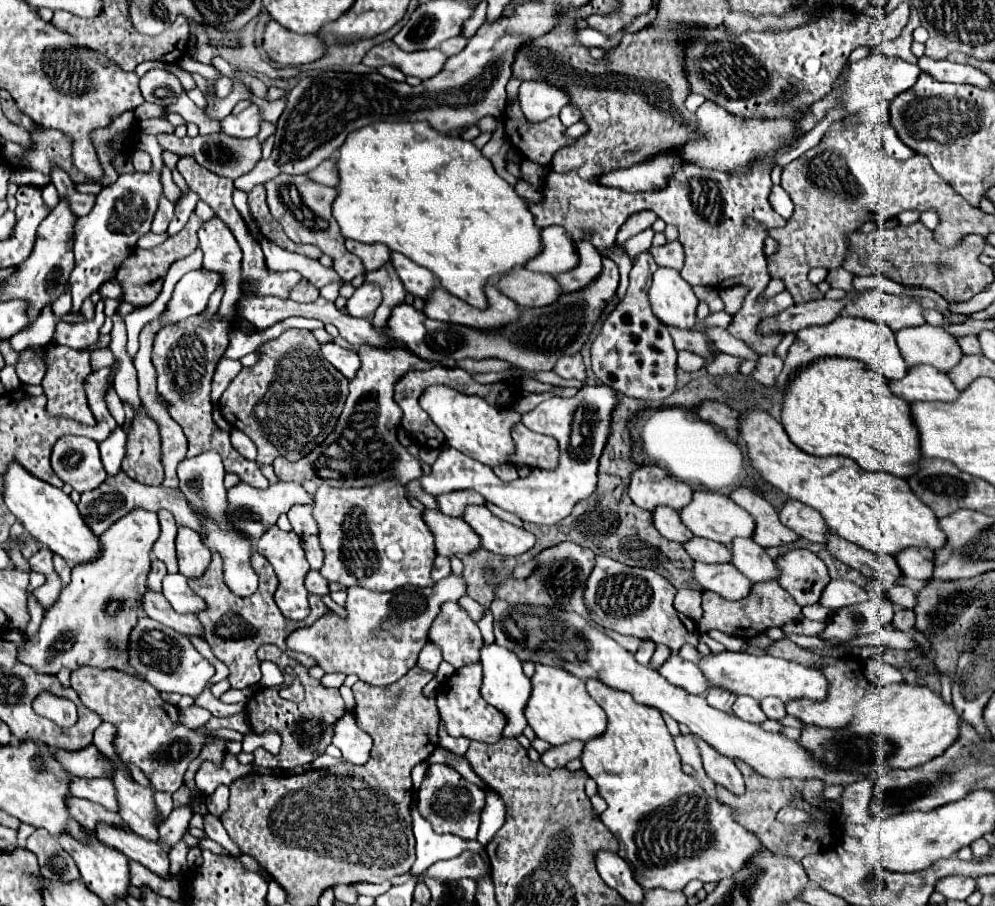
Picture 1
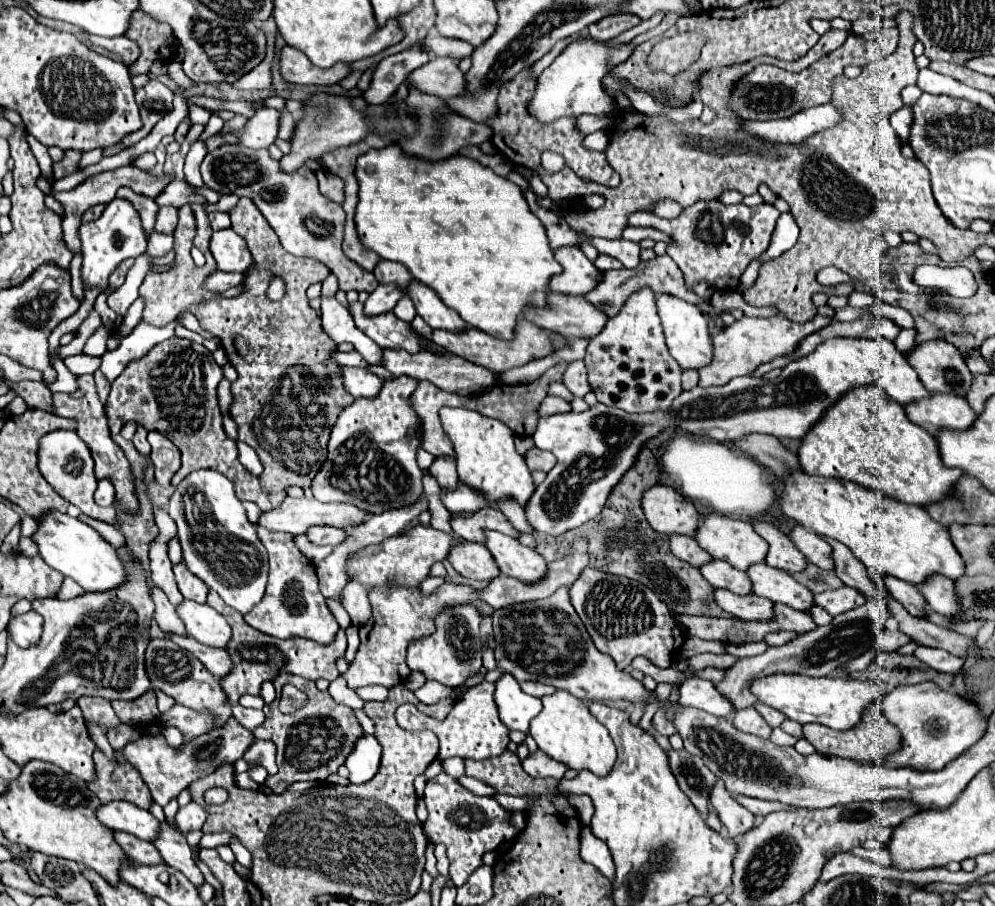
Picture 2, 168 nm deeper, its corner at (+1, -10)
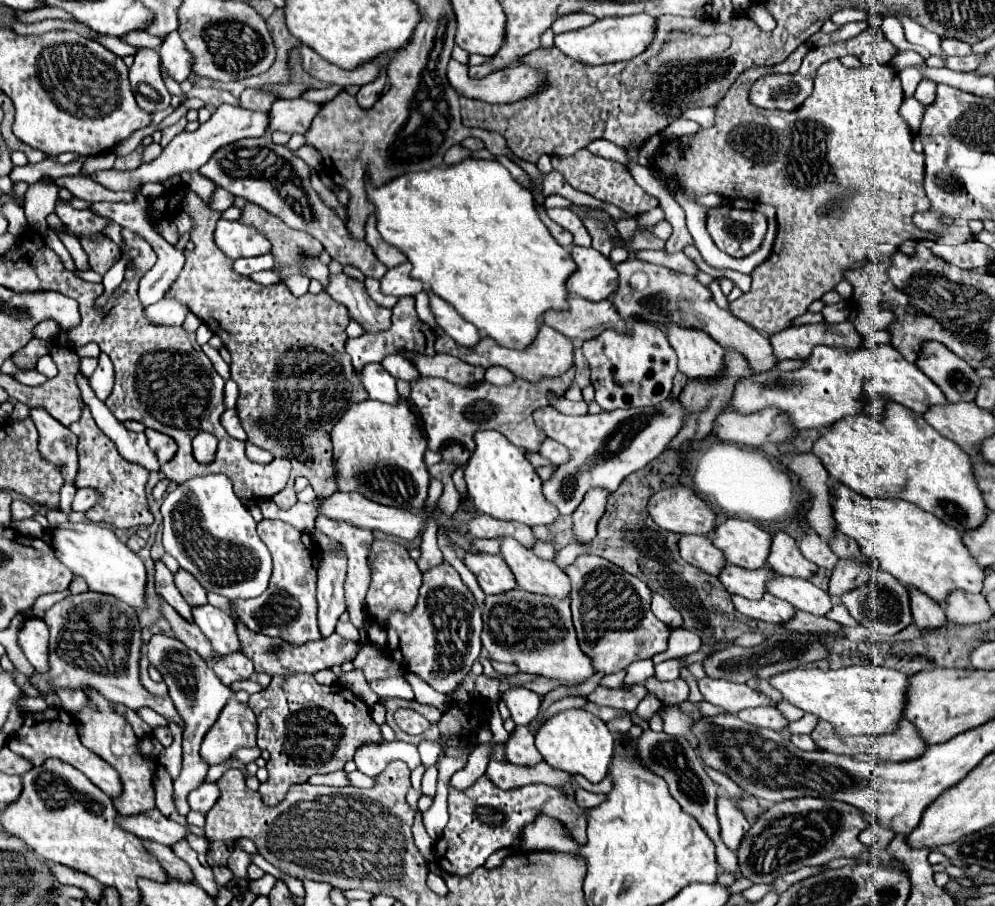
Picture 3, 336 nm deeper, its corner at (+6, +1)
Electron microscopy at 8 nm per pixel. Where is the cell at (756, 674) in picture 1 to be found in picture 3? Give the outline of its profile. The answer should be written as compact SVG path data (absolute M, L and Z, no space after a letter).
M866 665L844 669L792 669L770 677L774 689L798 709L812 713L834 727L838 737L892 733L902 717L908 677L896 669Z

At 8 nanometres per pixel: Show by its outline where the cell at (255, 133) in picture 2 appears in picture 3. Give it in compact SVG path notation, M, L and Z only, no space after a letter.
M276 99L268 111L266 133L306 133L320 105L306 99Z

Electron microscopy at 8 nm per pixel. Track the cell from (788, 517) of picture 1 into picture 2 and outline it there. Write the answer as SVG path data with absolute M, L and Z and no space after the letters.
M795 526L789 538L795 542L795 546L805 554L805 558L811 564L819 566L821 570L833 570L835 568L831 546L821 536L817 536L815 532L809 532L803 526Z

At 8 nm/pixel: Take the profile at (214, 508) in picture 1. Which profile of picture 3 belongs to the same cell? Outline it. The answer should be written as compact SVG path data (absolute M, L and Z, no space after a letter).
M222 473L196 475L162 501L164 549L182 569L192 573L208 591L228 599L250 599L266 591L272 573L272 559L256 533L256 521L246 505L236 497L232 481Z

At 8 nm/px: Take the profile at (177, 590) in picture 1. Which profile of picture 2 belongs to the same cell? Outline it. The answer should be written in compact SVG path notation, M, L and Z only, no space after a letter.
M183 600L183 604L177 606L177 612L179 612L181 620L185 622L185 628L187 628L191 638L195 638L201 644L207 644L211 648L223 648L225 650L229 646L231 626L211 606Z

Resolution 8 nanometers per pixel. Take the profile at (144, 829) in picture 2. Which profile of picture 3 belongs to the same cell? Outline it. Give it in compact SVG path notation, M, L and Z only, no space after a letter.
M152 809L152 813L142 813L140 817L118 815L116 823L140 839L152 839L166 847L186 837L186 829L176 821L164 817L158 809Z

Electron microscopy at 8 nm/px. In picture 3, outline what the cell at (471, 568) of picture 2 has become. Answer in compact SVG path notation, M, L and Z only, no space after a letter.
M468 551L464 555L464 565L476 575L486 595L496 595L516 587L516 579L500 555Z

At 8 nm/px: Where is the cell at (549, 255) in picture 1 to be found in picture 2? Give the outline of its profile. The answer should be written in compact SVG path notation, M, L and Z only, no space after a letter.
M565 246L555 250L557 262L563 266L561 276L553 276L549 288L559 294L585 296L589 294L603 278L603 272L583 254L577 246Z

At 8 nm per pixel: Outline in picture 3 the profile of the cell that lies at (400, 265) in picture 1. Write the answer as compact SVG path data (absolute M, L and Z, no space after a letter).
M426 291L426 293L428 293L428 299L430 299L430 311L434 313L436 323L454 341L458 341L458 345L474 347L480 341L482 333L472 323L468 323L462 315L458 315L452 305L448 305L446 301L440 301L440 297L436 297L436 293L432 293L432 291Z

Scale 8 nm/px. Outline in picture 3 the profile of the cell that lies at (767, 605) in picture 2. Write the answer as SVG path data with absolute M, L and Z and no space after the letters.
M766 593L760 601L748 601L744 597L732 595L732 603L740 613L770 623L786 623L794 615L794 607L788 601L782 601L770 593Z

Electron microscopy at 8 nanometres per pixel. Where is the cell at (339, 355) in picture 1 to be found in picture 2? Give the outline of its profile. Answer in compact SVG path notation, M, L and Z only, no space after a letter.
M341 368L341 370L345 388L355 398L375 398L383 388L383 380L369 372L367 368Z

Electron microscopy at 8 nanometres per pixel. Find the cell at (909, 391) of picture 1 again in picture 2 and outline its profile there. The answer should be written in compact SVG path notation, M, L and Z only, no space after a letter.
M931 394L931 398L921 400L921 404L909 404L905 412L913 424L925 428L931 436L937 436L937 432L941 432L943 428L967 430L977 420L977 414L961 396L957 398Z

